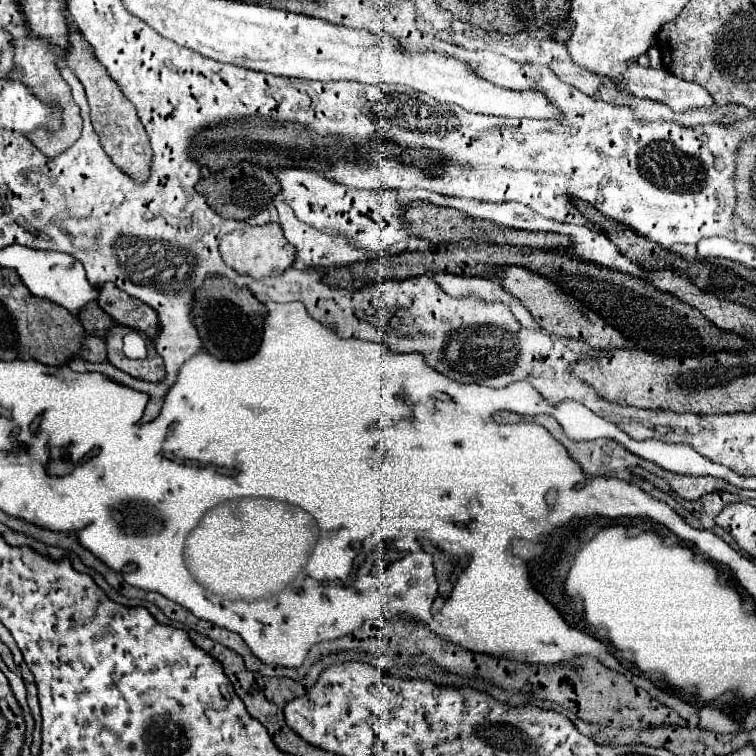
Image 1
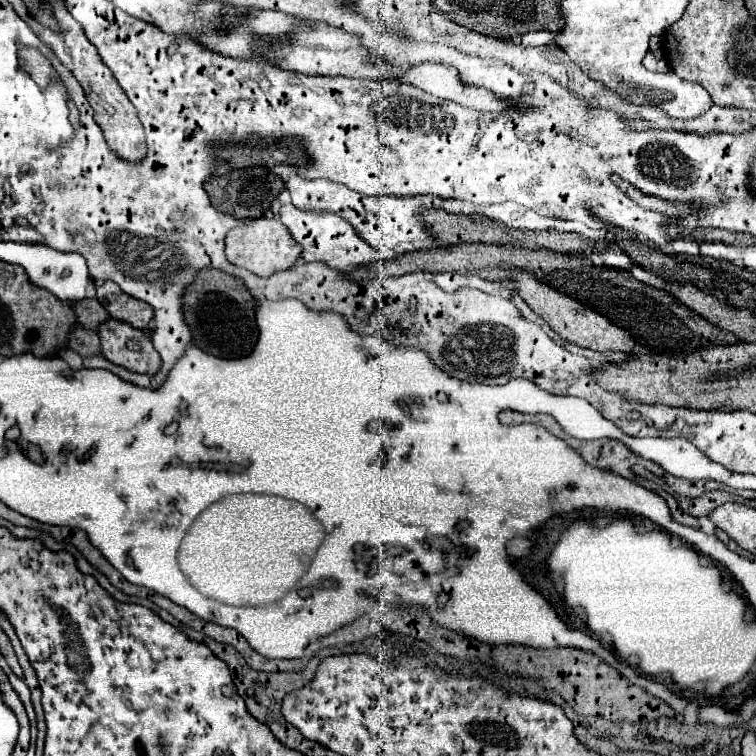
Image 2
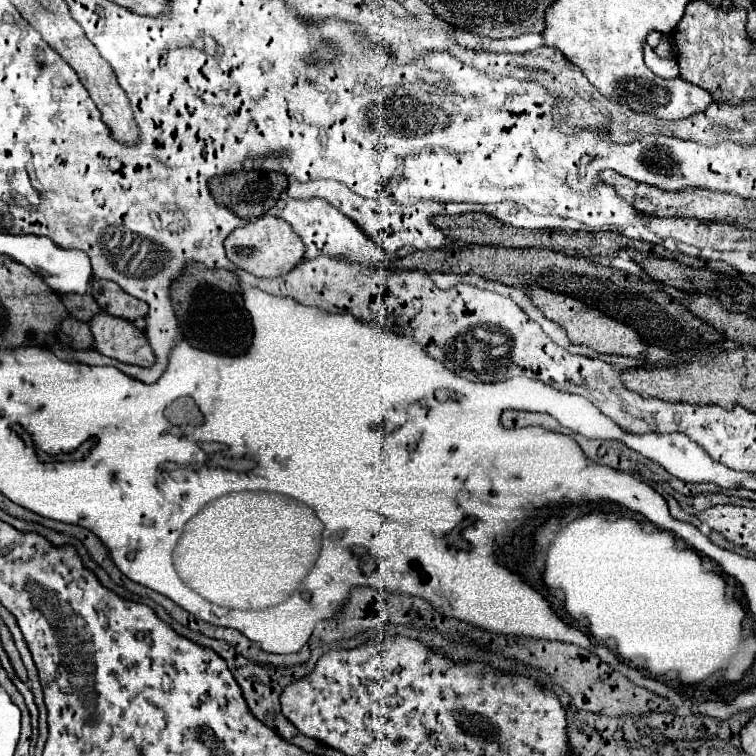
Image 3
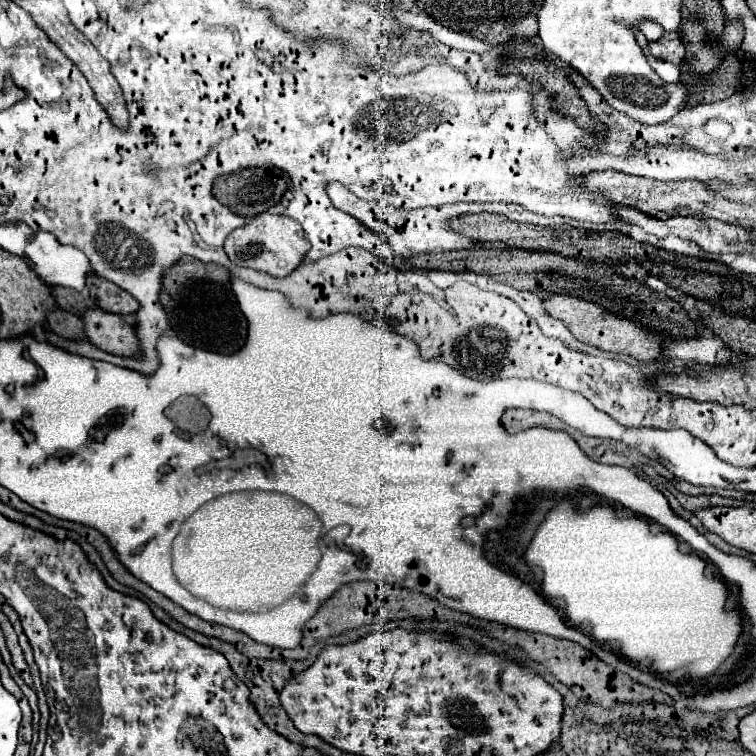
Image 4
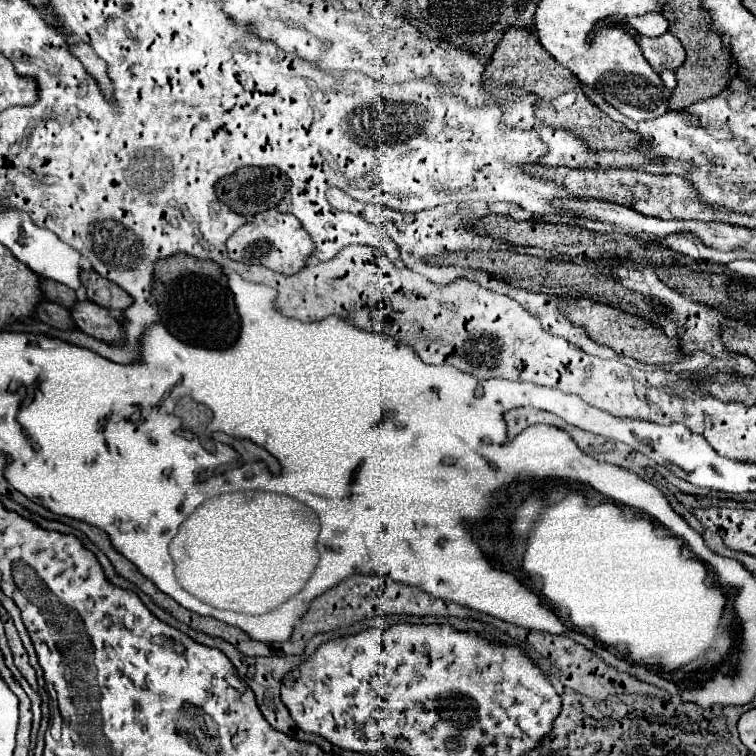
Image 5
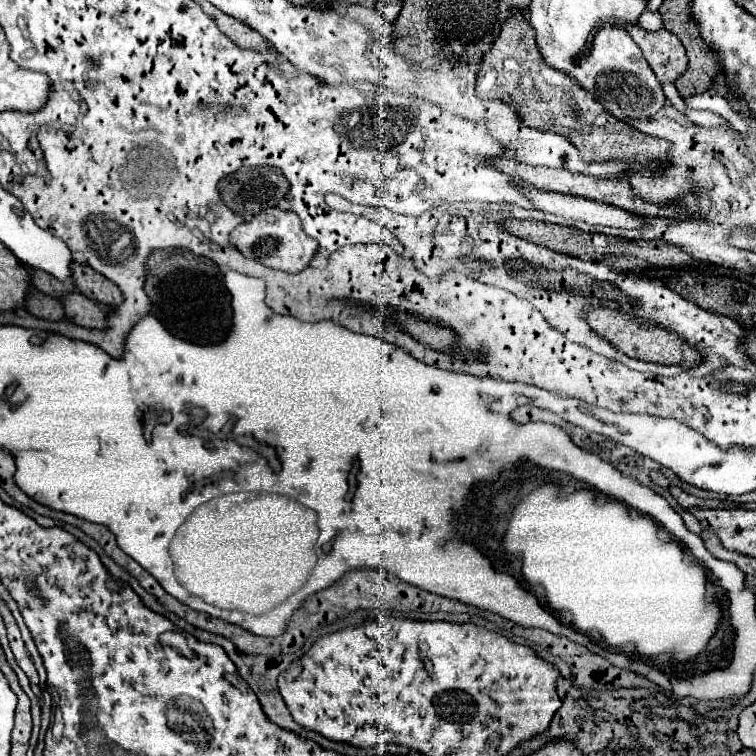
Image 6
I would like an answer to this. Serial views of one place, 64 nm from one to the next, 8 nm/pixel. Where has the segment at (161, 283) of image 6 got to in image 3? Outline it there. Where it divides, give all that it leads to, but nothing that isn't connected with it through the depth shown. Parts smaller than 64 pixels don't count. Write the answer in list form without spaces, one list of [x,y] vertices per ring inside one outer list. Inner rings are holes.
[[[188,262],[184,272],[170,286],[170,300],[186,342],[214,354],[238,356],[246,352],[252,342],[252,322],[242,304],[236,274],[224,268],[200,268],[196,264],[198,262]]]

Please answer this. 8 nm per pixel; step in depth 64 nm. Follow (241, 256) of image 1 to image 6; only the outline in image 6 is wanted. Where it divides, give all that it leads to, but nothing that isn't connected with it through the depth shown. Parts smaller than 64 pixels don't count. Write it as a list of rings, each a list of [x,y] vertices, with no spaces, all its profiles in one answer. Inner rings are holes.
[[[268,208],[268,210],[260,212],[258,216],[254,216],[252,220],[240,224],[230,234],[230,242],[246,258],[252,258],[252,260],[256,260],[264,266],[284,270],[284,272],[290,272],[290,274],[304,270],[318,250],[318,242],[300,228],[298,216],[294,212],[282,210],[282,208]]]

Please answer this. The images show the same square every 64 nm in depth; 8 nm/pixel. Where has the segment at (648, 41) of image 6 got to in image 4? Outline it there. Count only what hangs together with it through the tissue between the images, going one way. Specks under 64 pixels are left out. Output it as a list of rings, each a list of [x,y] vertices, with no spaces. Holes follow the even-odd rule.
[[[666,32],[660,40],[656,42],[648,42],[648,52],[656,58],[656,60],[662,60],[662,62],[670,62],[670,64],[680,64],[686,56],[686,48],[680,40],[680,34],[676,32]]]

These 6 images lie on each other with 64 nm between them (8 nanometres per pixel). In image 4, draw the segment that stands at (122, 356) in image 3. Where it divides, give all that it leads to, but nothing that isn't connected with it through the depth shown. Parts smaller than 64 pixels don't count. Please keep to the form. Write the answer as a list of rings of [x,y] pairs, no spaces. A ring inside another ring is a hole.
[[[92,306],[90,312],[82,314],[82,322],[86,338],[98,348],[120,356],[138,354],[138,340],[134,336],[134,328],[130,322],[126,322],[124,316],[110,314],[102,308]]]

